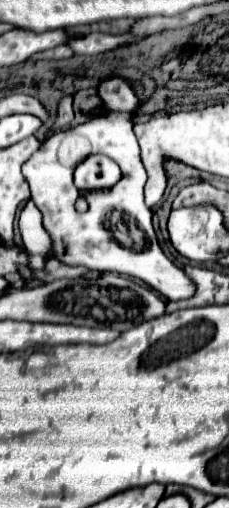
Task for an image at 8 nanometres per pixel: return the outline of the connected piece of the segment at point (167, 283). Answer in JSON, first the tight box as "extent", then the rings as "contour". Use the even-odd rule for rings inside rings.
{"extent":[22,76,194,300],"contour":[[[108,76],[100,80],[98,94],[104,102],[106,114],[96,116],[76,128],[54,132],[50,138],[42,142],[40,150],[36,150],[36,154],[32,154],[32,158],[22,166],[22,172],[30,184],[32,200],[42,212],[42,226],[52,240],[52,246],[46,258],[56,258],[66,266],[84,266],[88,270],[98,270],[98,272],[108,270],[108,272],[140,278],[142,282],[150,284],[154,290],[158,290],[168,300],[190,298],[194,290],[192,280],[180,268],[176,268],[160,250],[154,228],[152,228],[152,212],[144,204],[146,174],[140,162],[138,140],[132,130],[132,114],[140,106],[140,100],[136,98],[128,80],[120,76]],[[90,154],[104,154],[120,166],[122,178],[114,186],[116,194],[86,194],[86,192],[76,190],[72,182],[74,168]],[[80,196],[86,198],[88,202],[86,212],[76,212],[74,208]],[[116,206],[134,206],[136,226],[140,226],[140,230],[144,232],[146,246],[142,250],[130,250],[118,244],[112,232],[104,228],[104,220],[110,216],[110,212]]]}

